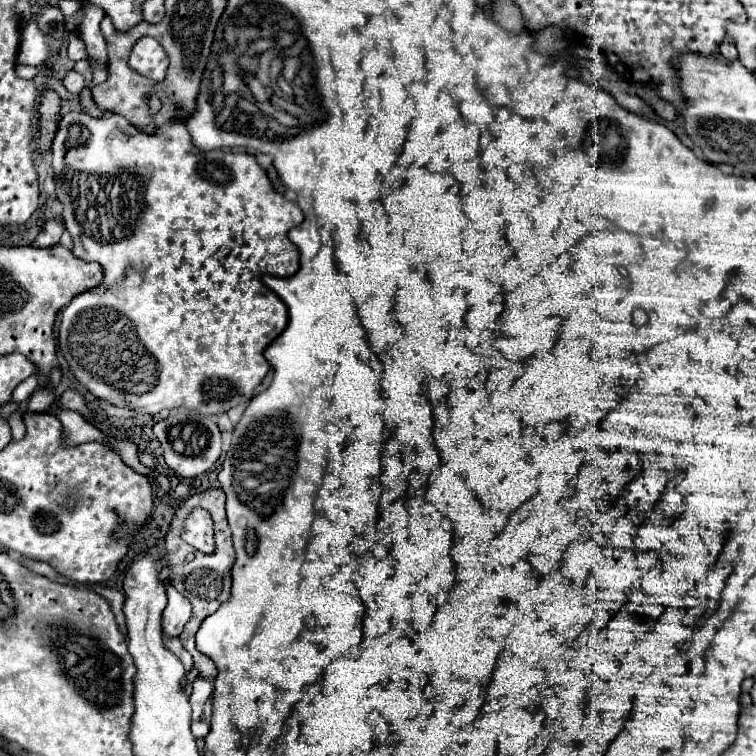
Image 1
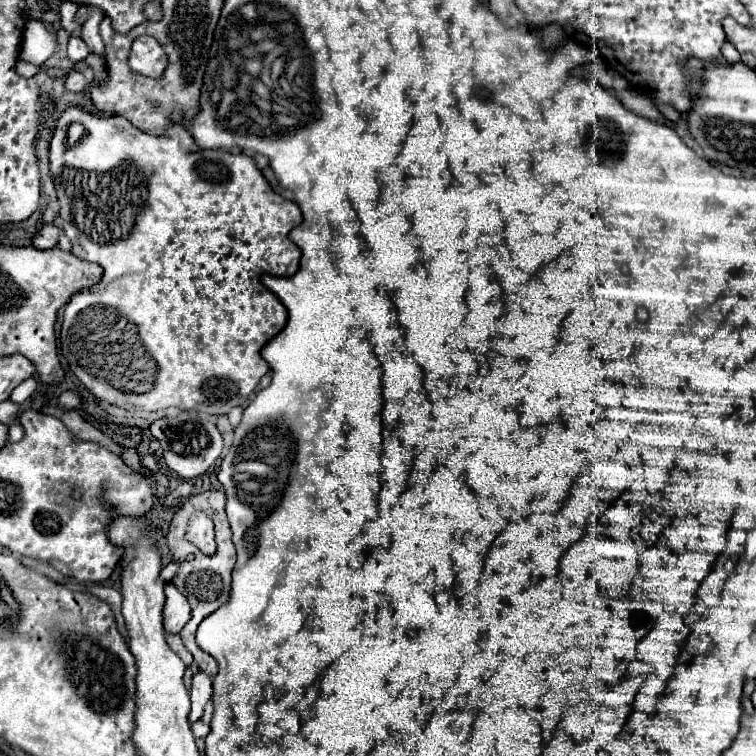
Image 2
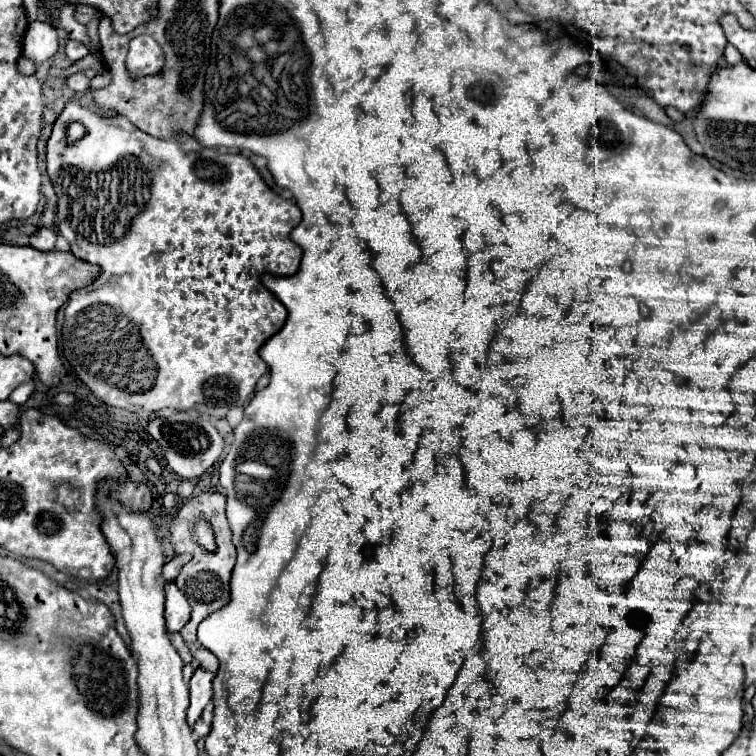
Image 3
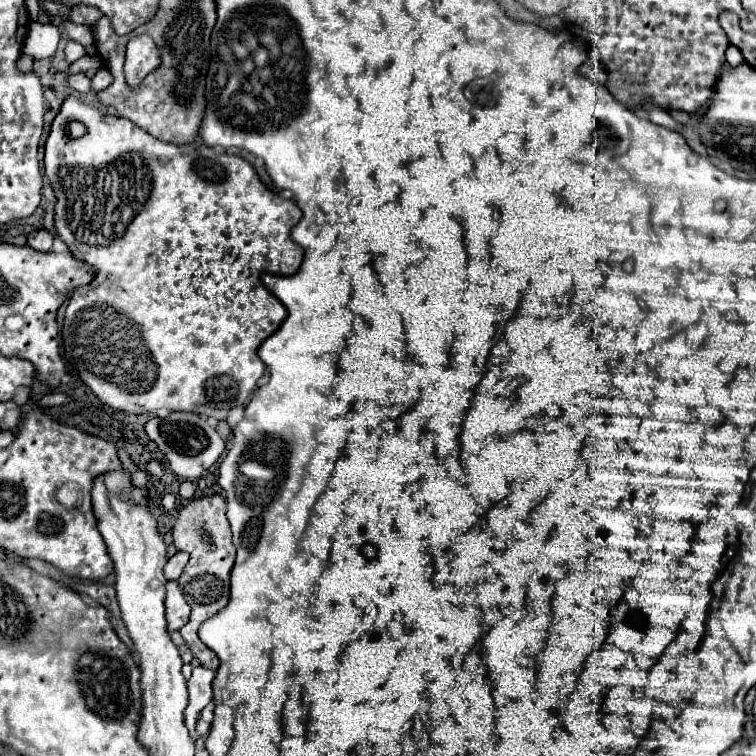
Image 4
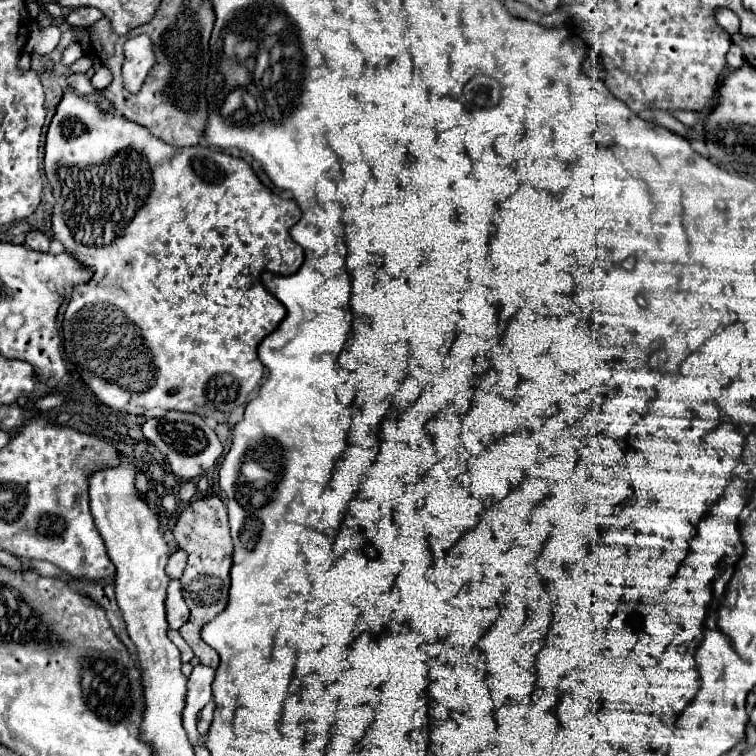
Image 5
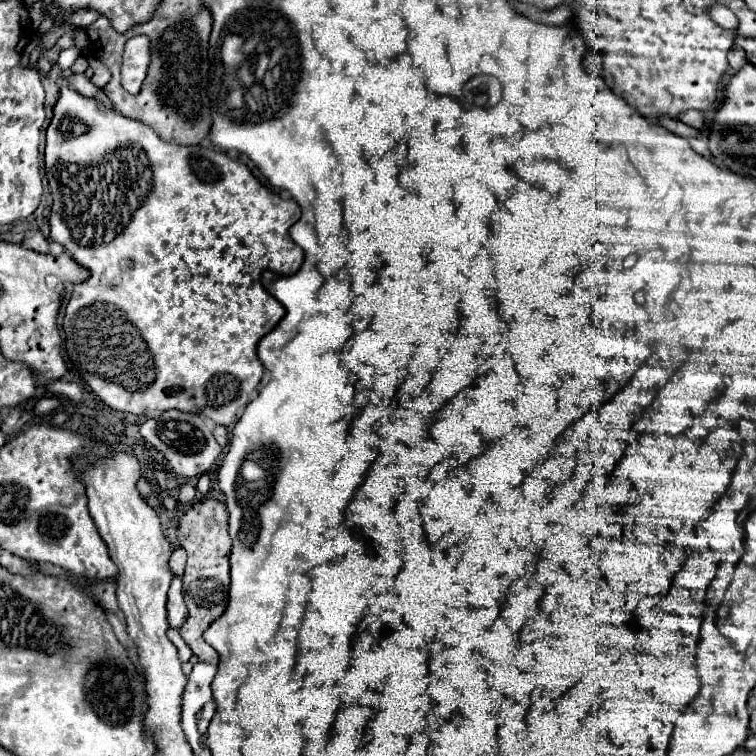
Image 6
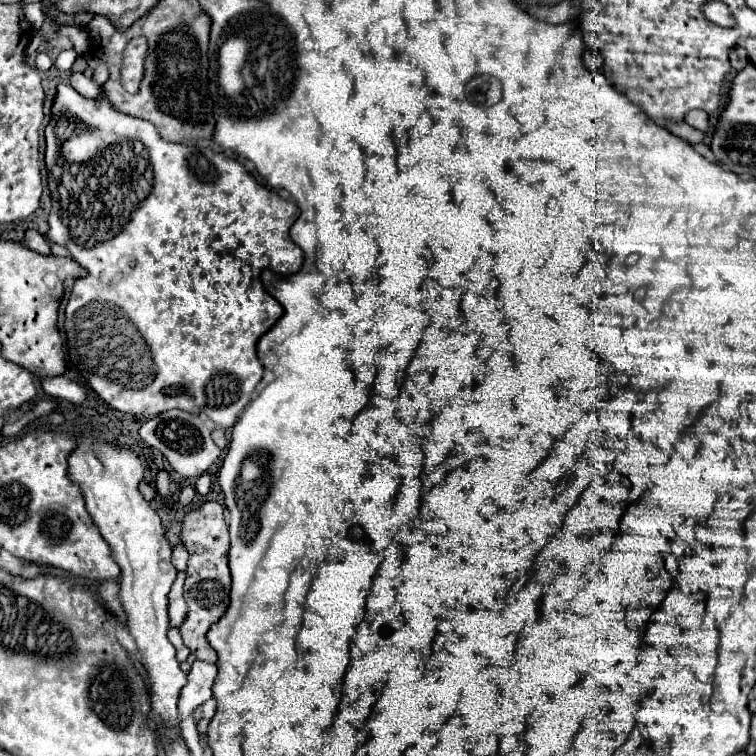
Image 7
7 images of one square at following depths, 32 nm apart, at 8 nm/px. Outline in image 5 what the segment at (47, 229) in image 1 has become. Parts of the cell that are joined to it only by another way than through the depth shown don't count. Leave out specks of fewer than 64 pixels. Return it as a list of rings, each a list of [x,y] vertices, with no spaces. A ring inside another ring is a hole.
[[[32,230],[26,234],[26,242],[24,246],[28,246],[30,250],[38,250],[38,252],[48,252],[48,244],[50,244],[50,238],[40,232],[40,230]]]

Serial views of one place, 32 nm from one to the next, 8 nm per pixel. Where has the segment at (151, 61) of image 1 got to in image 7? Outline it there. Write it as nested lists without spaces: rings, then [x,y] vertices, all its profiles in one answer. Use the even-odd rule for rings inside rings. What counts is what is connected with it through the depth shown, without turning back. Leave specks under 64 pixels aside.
[[[139,36],[130,40],[123,53],[121,77],[125,89],[128,92],[136,92],[138,84],[144,74],[144,56],[147,54],[148,42],[144,36]]]

